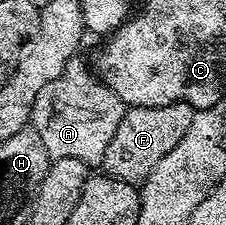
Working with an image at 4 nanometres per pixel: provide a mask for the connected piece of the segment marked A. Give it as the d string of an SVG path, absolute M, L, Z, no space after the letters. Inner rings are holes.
M79 55L72 56L70 62L66 62L66 70L62 70L54 82L38 90L30 127L38 130L52 160L78 158L83 164L100 166L104 162L106 146L110 146L110 138L114 138L114 130L118 130L118 122L122 122L126 106L114 90L98 79L89 61L87 64L80 59Z

